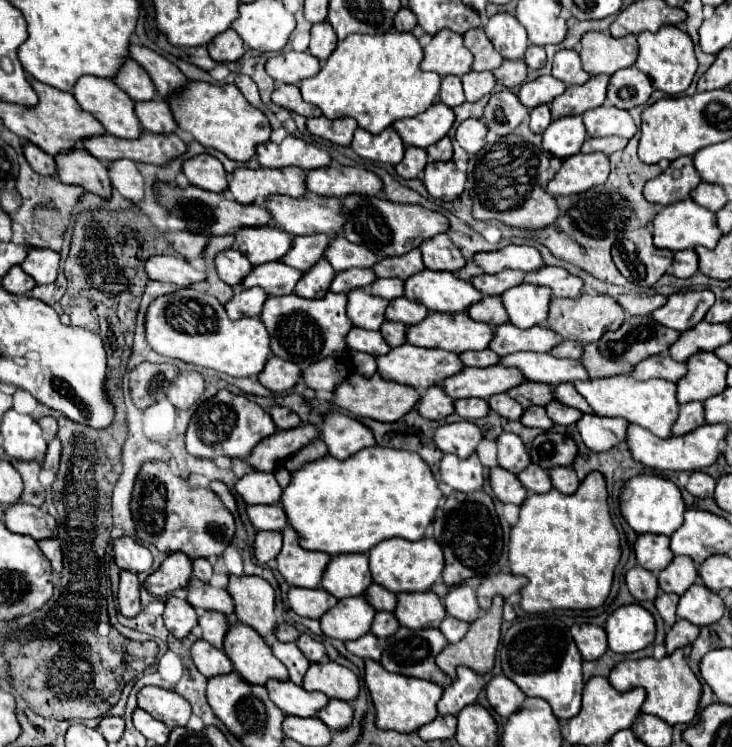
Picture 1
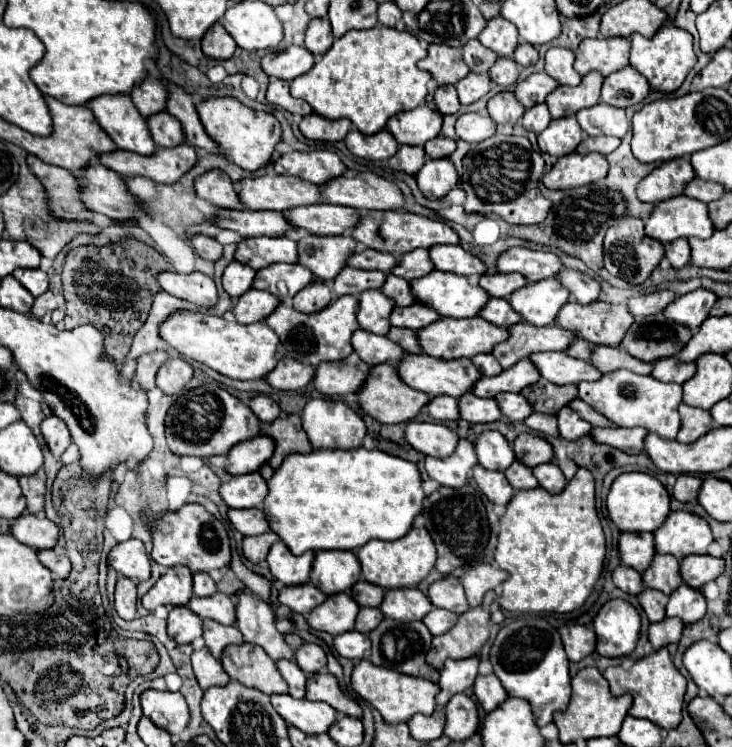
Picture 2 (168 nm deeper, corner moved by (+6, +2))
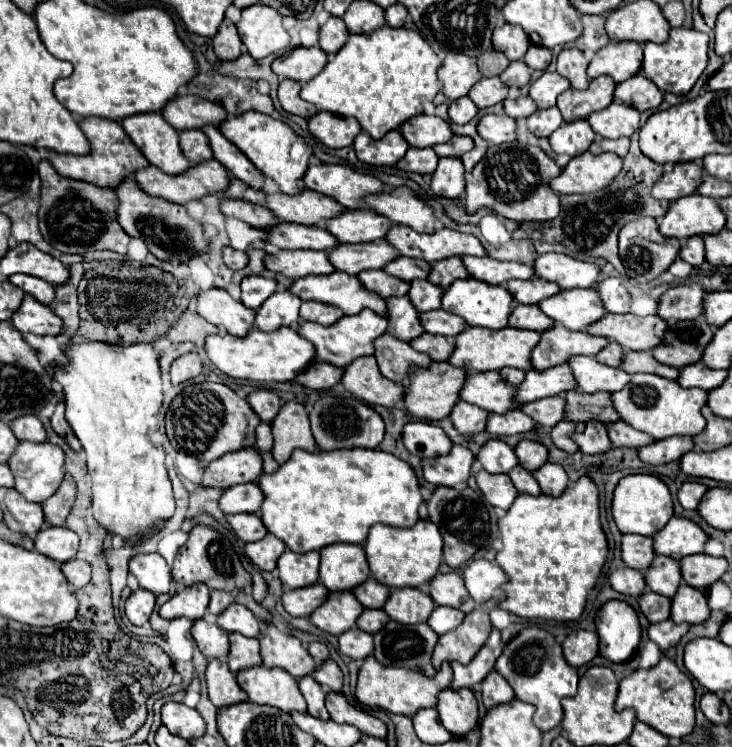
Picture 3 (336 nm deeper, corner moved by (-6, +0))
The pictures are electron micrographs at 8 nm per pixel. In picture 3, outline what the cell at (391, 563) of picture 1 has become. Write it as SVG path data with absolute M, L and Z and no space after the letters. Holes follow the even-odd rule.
M420 520L412 528L392 528L376 524L370 528L364 552L368 556L370 572L380 584L390 588L416 588L420 584L428 584L436 576L442 562L442 536L432 520Z

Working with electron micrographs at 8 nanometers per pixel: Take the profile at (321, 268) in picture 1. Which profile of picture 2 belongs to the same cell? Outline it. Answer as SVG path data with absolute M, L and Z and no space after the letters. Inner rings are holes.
M314 282L314 286L306 286L300 294L294 296L294 310L304 314L316 314L324 310L332 302L332 292L328 282Z

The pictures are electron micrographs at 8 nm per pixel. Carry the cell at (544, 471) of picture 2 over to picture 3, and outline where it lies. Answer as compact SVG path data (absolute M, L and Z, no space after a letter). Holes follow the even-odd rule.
M546 462L542 468L534 472L540 488L548 496L560 496L568 488L568 476L566 470L560 464Z

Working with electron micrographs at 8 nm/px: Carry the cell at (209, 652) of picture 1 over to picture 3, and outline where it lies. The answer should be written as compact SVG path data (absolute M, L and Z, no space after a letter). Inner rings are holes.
M210 660L206 668L208 696L214 706L230 706L246 700L246 692L238 686L234 672L230 672L226 660Z

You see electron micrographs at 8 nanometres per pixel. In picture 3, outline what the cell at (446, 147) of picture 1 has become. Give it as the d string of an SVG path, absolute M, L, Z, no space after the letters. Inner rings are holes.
M452 136L452 140L434 146L438 156L454 156L454 158L460 158L464 152L472 148L474 148L474 142L468 136Z

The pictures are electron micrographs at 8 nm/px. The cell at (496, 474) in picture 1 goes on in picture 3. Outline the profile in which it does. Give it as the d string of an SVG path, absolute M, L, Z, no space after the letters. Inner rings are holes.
M480 470L476 474L476 482L480 492L492 506L508 510L518 496L512 480L508 480L508 474L490 474L486 470Z

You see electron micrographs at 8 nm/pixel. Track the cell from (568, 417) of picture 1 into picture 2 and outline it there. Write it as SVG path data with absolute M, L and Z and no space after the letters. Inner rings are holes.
M564 408L558 414L558 428L560 428L560 436L564 440L578 440L582 436L588 436L592 430L592 424L584 422L572 408Z

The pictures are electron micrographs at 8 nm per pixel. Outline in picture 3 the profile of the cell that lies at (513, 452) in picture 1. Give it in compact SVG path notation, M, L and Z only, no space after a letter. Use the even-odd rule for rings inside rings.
M492 438L488 440L480 452L478 460L484 466L486 472L490 474L500 474L500 472L510 472L514 466L518 466L518 458L512 446L508 446L504 440Z

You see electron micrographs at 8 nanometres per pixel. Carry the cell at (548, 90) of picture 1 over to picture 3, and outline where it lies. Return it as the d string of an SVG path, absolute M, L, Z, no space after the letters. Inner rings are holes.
M544 72L532 86L530 98L538 104L538 108L552 108L556 106L556 98L570 88L570 82L560 76L558 72Z

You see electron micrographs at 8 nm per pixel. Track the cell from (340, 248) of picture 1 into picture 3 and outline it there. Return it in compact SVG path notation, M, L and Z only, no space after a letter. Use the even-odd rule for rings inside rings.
M398 256L384 266L384 272L388 272L390 276L396 276L400 280L410 282L414 278L426 278L430 268L432 266L424 260L412 260L412 258L406 258L406 256Z

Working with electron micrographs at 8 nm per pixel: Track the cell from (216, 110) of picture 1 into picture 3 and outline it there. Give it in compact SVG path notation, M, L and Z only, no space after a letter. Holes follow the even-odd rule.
M246 112L244 116L236 116L236 118L228 118L224 120L224 124L220 124L220 132L234 144L238 146L240 152L244 152L248 156L248 160L270 180L274 180L278 184L278 188L286 194L296 194L302 186L300 180L308 168L308 158L310 158L310 150L304 152L304 156L300 160L292 160L290 156L290 148L292 144L296 144L300 140L300 136L286 124L280 120L274 120L270 116L258 114L258 112Z

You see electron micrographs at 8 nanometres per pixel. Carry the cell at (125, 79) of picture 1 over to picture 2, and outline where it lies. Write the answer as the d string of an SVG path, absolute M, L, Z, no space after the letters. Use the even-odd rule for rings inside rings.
M148 76L136 90L132 92L132 102L138 108L138 112L144 118L150 118L152 114L166 112L166 102L168 102L168 88L162 80L156 80Z

